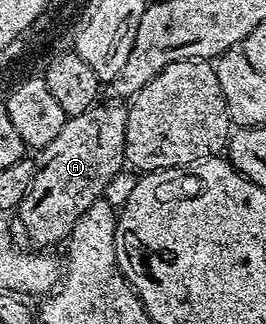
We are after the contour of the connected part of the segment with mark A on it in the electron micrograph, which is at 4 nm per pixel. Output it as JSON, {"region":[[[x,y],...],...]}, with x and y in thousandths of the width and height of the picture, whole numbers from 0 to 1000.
{"region":[[[365,315],[308,352],[252,361],[218,417],[169,457],[147,460],[120,559],[68,645],[75,691],[139,769],[192,769],[192,753],[237,756],[293,673],[395,602],[391,577],[421,543],[447,537],[451,515],[470,515],[477,349],[462,318]]]}

